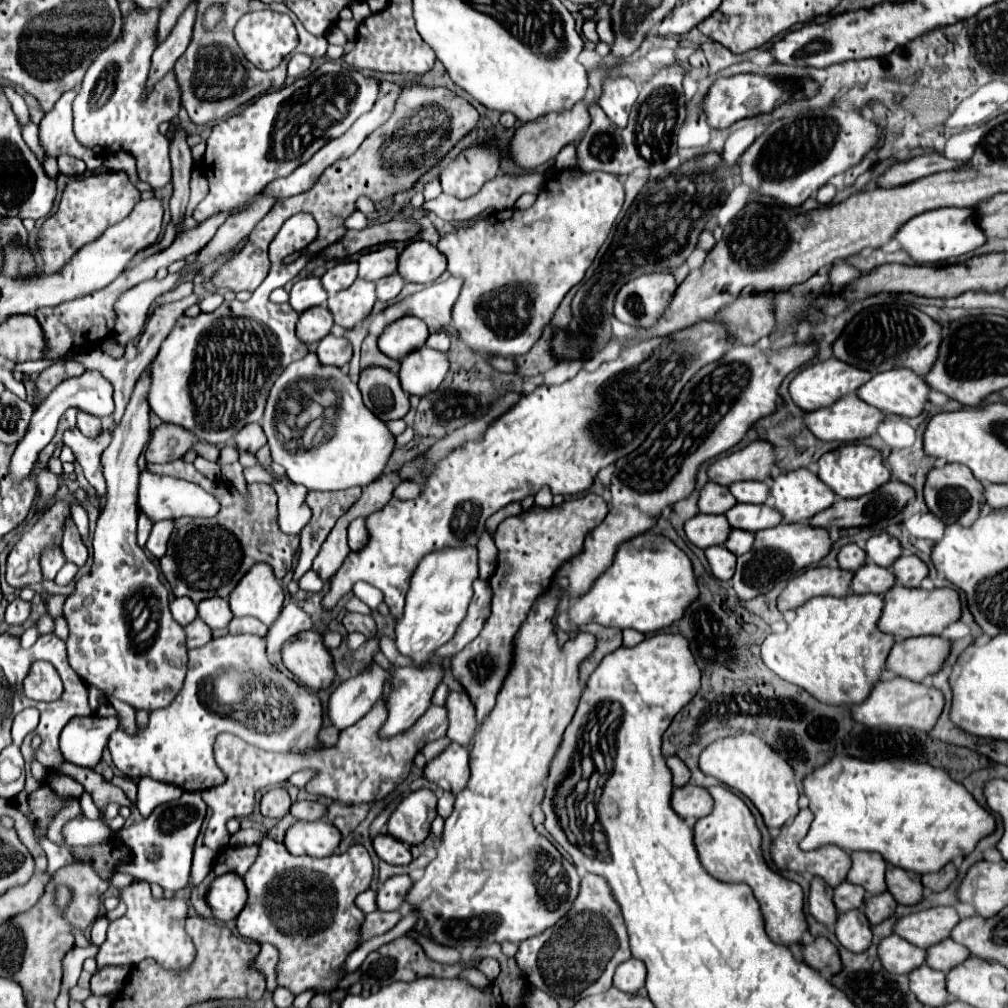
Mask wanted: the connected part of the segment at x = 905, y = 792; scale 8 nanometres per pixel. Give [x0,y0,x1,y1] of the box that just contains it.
[800,755,994,873]

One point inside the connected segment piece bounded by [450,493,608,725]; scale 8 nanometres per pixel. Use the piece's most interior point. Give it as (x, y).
(531, 546)

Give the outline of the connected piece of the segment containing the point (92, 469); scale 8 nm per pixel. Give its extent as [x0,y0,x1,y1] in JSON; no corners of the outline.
[62,429,110,497]

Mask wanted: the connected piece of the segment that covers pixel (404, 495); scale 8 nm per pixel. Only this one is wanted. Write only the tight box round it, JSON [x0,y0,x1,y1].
[394,483,420,499]

